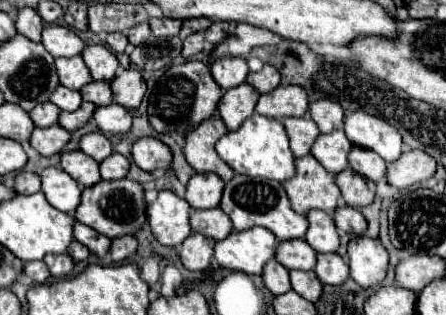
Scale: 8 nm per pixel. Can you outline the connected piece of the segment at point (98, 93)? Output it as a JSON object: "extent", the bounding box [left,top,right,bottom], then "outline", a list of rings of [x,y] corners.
{"extent":[79,82,113,106],"outline":[[[91,82],[91,84],[85,84],[81,90],[79,90],[81,98],[87,100],[87,102],[93,102],[95,106],[107,106],[113,102],[113,96],[111,96],[111,88],[107,82]]]}

